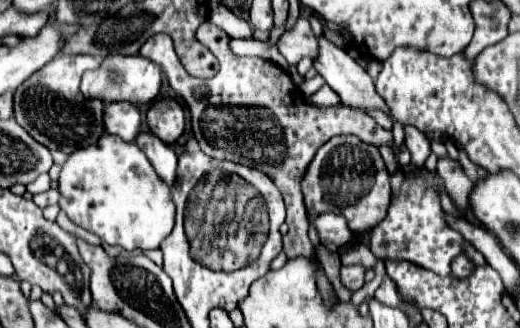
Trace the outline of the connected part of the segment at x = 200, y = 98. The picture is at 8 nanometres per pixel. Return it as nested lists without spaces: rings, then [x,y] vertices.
[[[209,20],[199,26],[197,40],[211,48],[219,60],[219,72],[209,80],[193,78],[181,68],[179,58],[175,56],[173,40],[167,34],[157,34],[141,46],[141,56],[155,62],[163,76],[169,80],[169,86],[185,100],[191,112],[193,134],[201,150],[219,160],[233,160],[245,166],[265,172],[281,190],[287,206],[287,224],[289,232],[283,236],[283,250],[287,258],[309,256],[313,258],[313,244],[307,238],[309,218],[303,206],[301,178],[313,160],[315,152],[333,136],[353,134],[373,146],[389,146],[395,150],[393,134],[383,130],[369,114],[349,108],[345,104],[319,108],[309,104],[301,90],[293,84],[291,76],[281,70],[277,64],[263,58],[241,58],[235,56],[229,48],[231,36]]]

